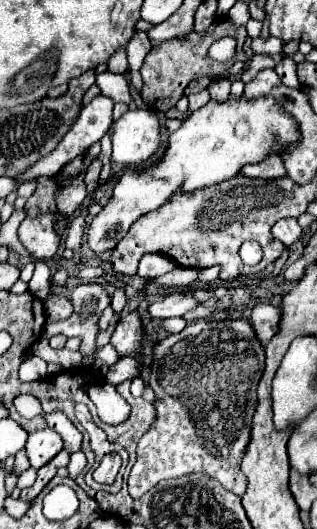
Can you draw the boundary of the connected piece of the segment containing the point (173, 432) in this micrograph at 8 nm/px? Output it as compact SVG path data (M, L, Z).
M246 319L188 323L180 333L170 335L154 347L150 387L156 393L156 423L138 443L138 459L128 477L128 493L136 499L162 479L190 473L206 473L218 479L228 491L244 495L246 475L240 471L244 451L250 443L252 417L256 411L256 387L264 371L264 349Z

